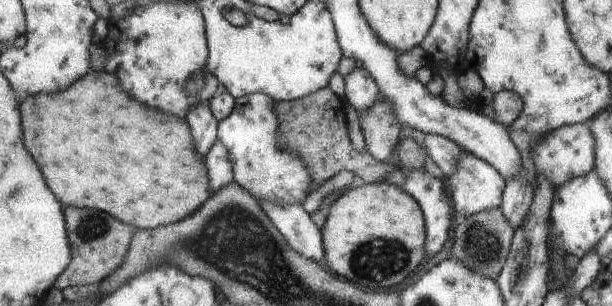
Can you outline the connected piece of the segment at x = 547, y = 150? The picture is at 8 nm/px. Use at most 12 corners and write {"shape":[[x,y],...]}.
{"shape":[[584,123],[547,132],[529,154],[557,189],[594,170]]}

